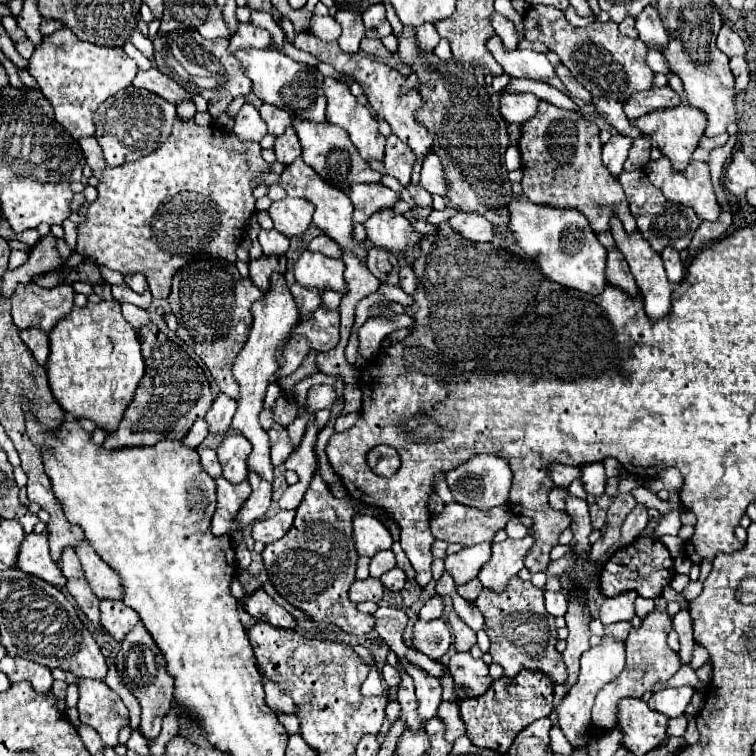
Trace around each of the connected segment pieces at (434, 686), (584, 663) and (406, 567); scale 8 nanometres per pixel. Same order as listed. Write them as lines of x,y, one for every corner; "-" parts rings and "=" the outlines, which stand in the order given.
398,656
398,662
412,676
412,680
416,684
416,696
418,696
418,702
420,702
420,706
418,706
420,716
424,718
424,722
430,720
436,714
438,704
442,702
442,688
440,688
438,678
430,676
428,672
418,668
416,664
410,664
406,658
=
604,636
602,638
602,644
600,646
594,646
590,648
588,652
582,654
580,658
580,676
578,676
578,682
568,690
568,694
564,696
564,700
556,706
556,712
558,712
558,726
562,728
564,736
568,738
568,742
578,748
578,746
586,746
586,742
590,740
590,728
592,728
592,722
590,722
590,710
594,706
594,698
598,694
598,690
608,684
610,680
614,680
620,672
624,670
624,644
616,642
614,638
610,636
=
394,542
394,546
392,546
392,552
396,554
396,566
398,566
398,568
402,568
402,570
406,572
408,580
414,580
414,568
410,566
410,560
406,558
406,554
400,550
400,544
398,544
398,542

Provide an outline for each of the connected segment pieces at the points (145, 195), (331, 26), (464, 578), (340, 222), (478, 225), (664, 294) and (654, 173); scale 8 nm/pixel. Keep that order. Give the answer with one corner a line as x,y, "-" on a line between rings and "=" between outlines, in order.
176,118
172,134
156,152
120,168
106,166
94,136
80,140
80,146
88,166
100,180
98,198
88,206
86,222
78,226
76,252
80,256
104,264
120,274
144,274
154,298
168,298
174,270
180,270
182,264
198,252
236,262
238,238
244,238
246,222
256,212
252,190
256,188
258,178
266,172
266,162
260,156
262,146
258,142
240,140
236,134
226,132
220,126
204,128
194,120
=
312,16
310,32
320,40
336,40
340,36
340,26
332,16
=
482,542
470,548
462,548
458,554
446,556
446,572
454,578
456,586
474,580
480,568
490,560
490,542
=
298,158
294,164
286,166
284,174
280,176
280,186
288,192
288,196
300,196
300,198
310,200
316,206
314,224
318,228
322,228
330,238
334,238
340,244
340,248
344,248
344,252
346,250
356,250
364,260
366,252
362,250
362,244
352,240
352,212
354,212
352,202
342,190
338,190
336,186
330,186
328,182
324,182
310,166
306,166
306,162
302,158
=
458,212
450,218
450,224
472,242
492,242
494,238
494,226
478,212
=
610,218
610,230
612,230
612,236
614,236
614,242
616,242
616,248
624,254
628,266
630,266
630,272
640,288
640,294
644,296
644,304
646,304
646,314
652,318
652,320
658,320
658,318
664,318
668,312
670,312
670,300
672,300
672,286
666,278
666,272
664,272
664,266
662,266
662,258
658,252
654,252
650,248
650,244
642,238
642,234
636,230
632,234
628,234
622,226
622,222
618,218
=
660,158
656,162
648,162
646,164
646,176
650,178
650,182
662,190
662,194
668,198
668,200
674,200
674,202
682,202
684,206
692,206
694,212
702,218
702,220
710,220
714,222
720,214
720,206
716,202
716,196
714,196
714,188
712,188
712,182
710,182
710,168
706,162
698,162
698,160
692,160
686,170
678,172
672,168
670,160
668,158

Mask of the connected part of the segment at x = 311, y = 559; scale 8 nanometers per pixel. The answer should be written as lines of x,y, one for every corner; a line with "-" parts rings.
316,468
316,472
314,472
314,476
312,476
312,480
310,480
310,486
308,486
308,490
306,490
306,494
304,494
304,500
300,502
300,506
296,508
296,518
294,518
294,524
292,524
292,528
286,532
286,536
284,538
280,538
278,542
274,542
274,544
268,544
266,548
264,548
264,552
262,552
262,560
264,560
264,566
266,566
266,574
268,574
268,578
270,578
270,582
272,582
272,586
278,590
278,594
280,596
284,596
294,608
298,608
298,610
302,610
310,620
314,620
314,622
320,622
320,624
332,624
332,626
338,626
342,632
346,632
346,634
354,634
354,636
360,636
360,634
368,634
372,628
374,628
374,618
372,618
372,614
362,614
358,608
356,608
356,604
354,602
350,602
350,598
348,598
348,588
350,588
350,584
356,580
356,576
354,576
354,570
356,570
356,560
358,560
358,552
356,552
356,546
354,546
354,538
352,538
352,518
354,518
354,514
358,514
358,510
354,510
356,508
356,502
354,502
354,498
334,498
332,496
332,492
330,492
330,488
326,486
326,482
324,482
324,478
322,478
322,474
318,472
318,468

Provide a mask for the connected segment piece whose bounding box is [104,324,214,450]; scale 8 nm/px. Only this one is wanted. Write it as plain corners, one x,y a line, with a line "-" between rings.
144,326
138,338
146,372
118,428
104,442
104,448
108,450
124,446
152,446
160,440
182,440
192,424
206,416
206,410
214,400
202,368
192,362
178,344
168,340
168,336
158,330
158,326

